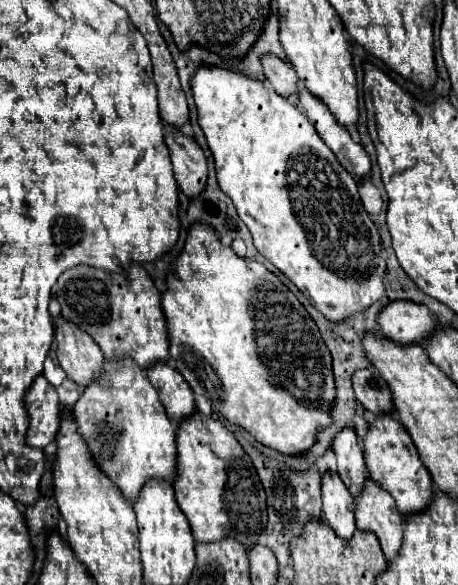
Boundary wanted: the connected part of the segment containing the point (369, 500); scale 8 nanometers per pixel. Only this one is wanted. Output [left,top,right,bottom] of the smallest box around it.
[354,478,404,562]

